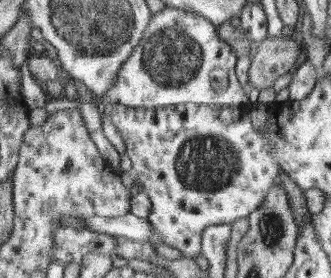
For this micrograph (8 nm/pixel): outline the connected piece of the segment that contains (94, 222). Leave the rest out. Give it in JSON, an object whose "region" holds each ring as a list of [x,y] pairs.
{"region":[[[124,214],[116,218],[105,216],[80,217],[84,220],[87,230],[96,234],[110,234],[118,237],[130,237],[135,241],[152,242],[154,230],[148,218],[138,218],[136,214]]]}

